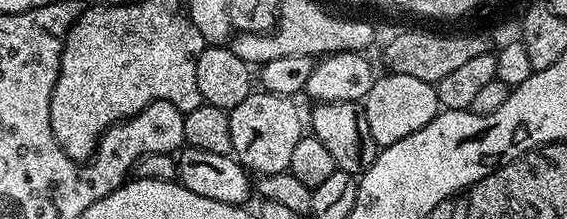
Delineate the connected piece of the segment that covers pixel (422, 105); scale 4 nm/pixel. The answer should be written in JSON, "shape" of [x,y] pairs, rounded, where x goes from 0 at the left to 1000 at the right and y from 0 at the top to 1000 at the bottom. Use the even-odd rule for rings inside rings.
{"shape":[[[683,329],[679,347],[668,347],[656,379],[656,416],[649,416],[642,466],[656,635],[663,635],[668,671],[720,635],[720,616],[755,580],[755,562],[762,562],[762,543],[776,511],[772,416],[760,374],[691,329]]]}

